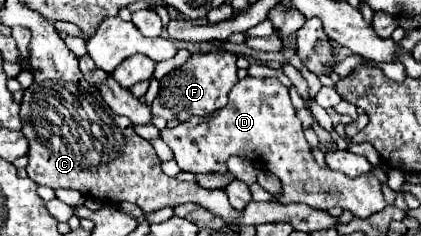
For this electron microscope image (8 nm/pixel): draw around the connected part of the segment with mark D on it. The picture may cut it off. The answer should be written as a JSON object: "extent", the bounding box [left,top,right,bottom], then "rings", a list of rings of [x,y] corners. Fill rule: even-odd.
{"extent":[162,77,386,219],"rings":[[[246,77],[238,81],[230,91],[230,101],[226,107],[216,111],[212,119],[188,119],[188,123],[180,123],[174,129],[164,129],[162,137],[166,145],[172,149],[174,159],[182,171],[190,173],[226,173],[226,161],[232,155],[240,155],[252,161],[260,161],[264,169],[274,173],[280,179],[282,191],[280,197],[274,197],[280,203],[304,203],[312,209],[326,211],[330,207],[342,207],[344,211],[352,211],[354,217],[366,219],[386,207],[386,199],[382,195],[382,185],[376,175],[362,175],[362,177],[348,177],[342,171],[334,171],[330,167],[320,167],[306,141],[300,141],[302,123],[296,117],[296,109],[290,103],[288,89],[278,79],[254,79]]]}

